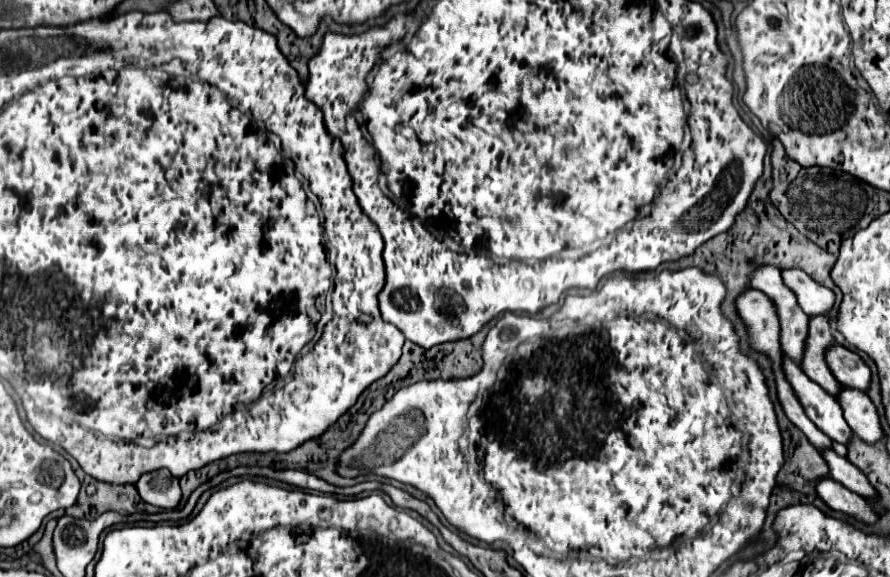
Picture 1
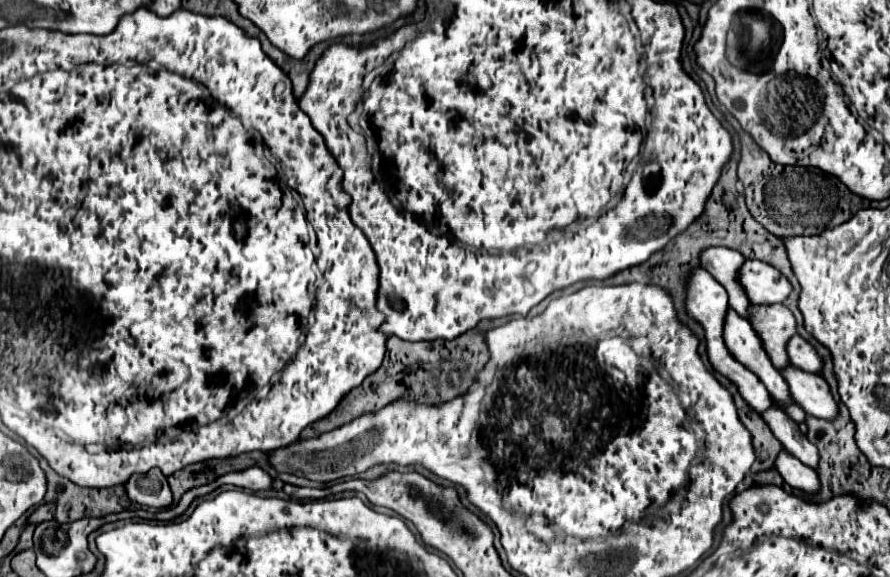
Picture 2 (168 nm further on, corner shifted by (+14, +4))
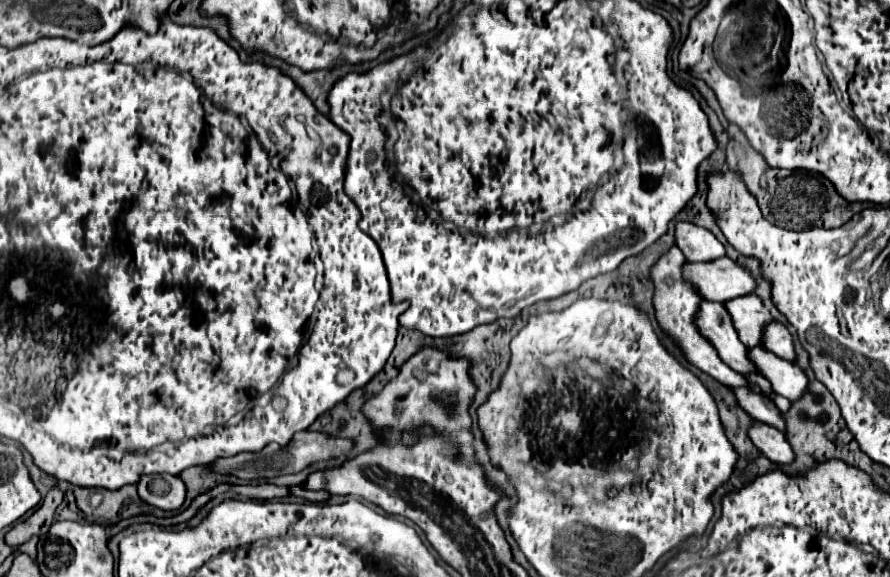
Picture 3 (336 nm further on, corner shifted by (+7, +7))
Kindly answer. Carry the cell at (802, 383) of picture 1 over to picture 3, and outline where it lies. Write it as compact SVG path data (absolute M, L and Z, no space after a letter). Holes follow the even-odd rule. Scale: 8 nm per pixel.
M704 301L700 305L700 317L696 319L700 333L718 349L720 359L738 373L758 373L756 363L748 359L748 347L736 335L732 317L724 303Z

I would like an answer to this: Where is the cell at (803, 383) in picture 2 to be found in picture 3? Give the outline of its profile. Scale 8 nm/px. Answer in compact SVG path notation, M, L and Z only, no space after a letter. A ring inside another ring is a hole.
M760 347L750 349L750 359L772 383L772 389L788 401L798 401L804 395L804 389L808 389L808 377L796 363L784 361L782 357L776 357Z

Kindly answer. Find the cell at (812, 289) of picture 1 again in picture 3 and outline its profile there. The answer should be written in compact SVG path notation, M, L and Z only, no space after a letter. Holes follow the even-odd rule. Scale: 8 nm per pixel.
M722 257L710 263L686 263L684 277L688 277L696 289L708 301L730 301L756 291L756 277L730 257Z

